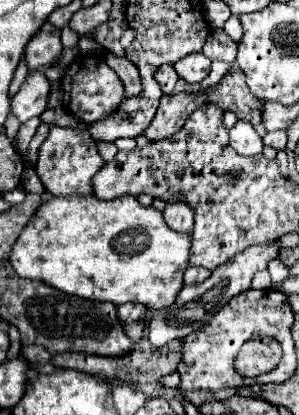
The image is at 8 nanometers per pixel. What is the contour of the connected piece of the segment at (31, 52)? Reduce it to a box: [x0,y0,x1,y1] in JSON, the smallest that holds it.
[25,22,63,70]

